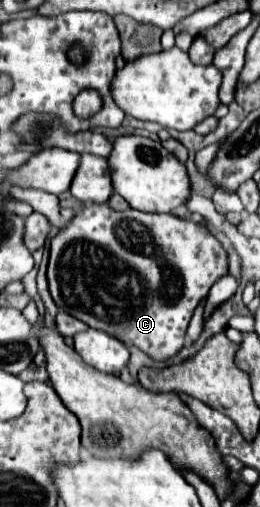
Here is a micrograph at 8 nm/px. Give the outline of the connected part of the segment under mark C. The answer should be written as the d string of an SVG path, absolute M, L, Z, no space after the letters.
M84 204L50 242L48 284L56 306L90 328L108 332L124 344L134 344L156 360L174 356L182 344L194 308L212 282L228 272L226 252L200 224L174 214L146 214L140 210L114 212L108 204Z

